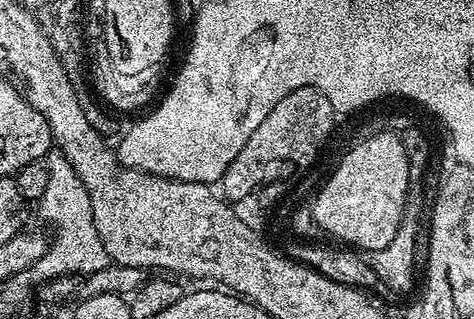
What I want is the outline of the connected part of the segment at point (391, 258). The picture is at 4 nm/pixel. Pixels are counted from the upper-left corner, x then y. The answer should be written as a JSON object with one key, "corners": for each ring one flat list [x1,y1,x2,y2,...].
{"corners":[[406,128,400,134,403,145,409,145,407,159,409,160,409,182,407,183,407,195,405,196,405,210,401,216,399,227,395,231,395,239,387,243,385,249,370,249,367,260,371,271,391,287,394,295,409,293,413,289,413,273,418,272,417,267,417,236,419,235,419,219,426,216,427,210,423,207,423,191,427,184,425,176,429,173,429,141,417,129]]}

